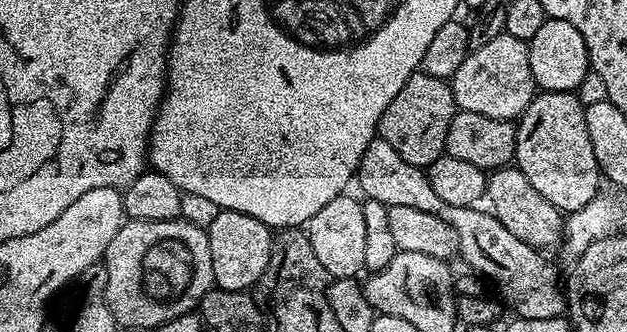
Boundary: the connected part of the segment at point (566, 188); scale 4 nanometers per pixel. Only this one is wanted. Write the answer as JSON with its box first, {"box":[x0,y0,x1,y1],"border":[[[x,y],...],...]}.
{"box":[517,90,603,212],"border":[[[546,90],[538,93],[522,112],[517,127],[517,169],[531,180],[539,196],[547,196],[562,212],[572,212],[591,204],[603,186],[601,170],[597,167],[591,136],[587,136],[585,107],[573,92]]]}

